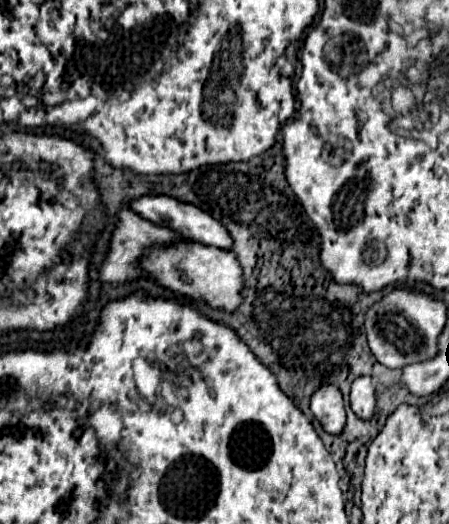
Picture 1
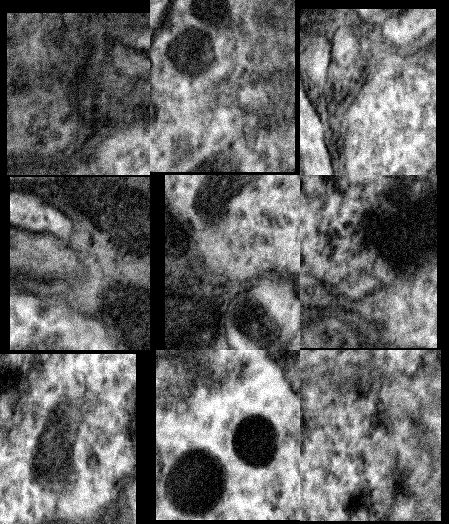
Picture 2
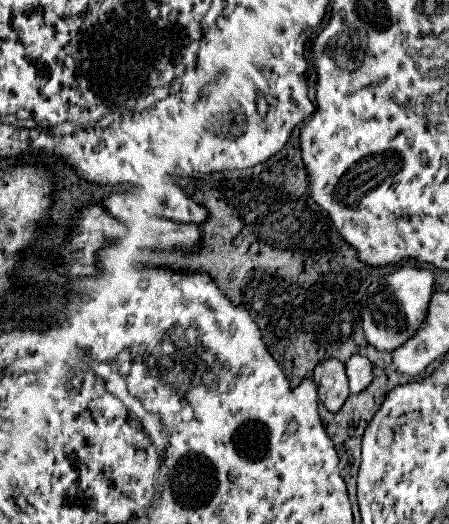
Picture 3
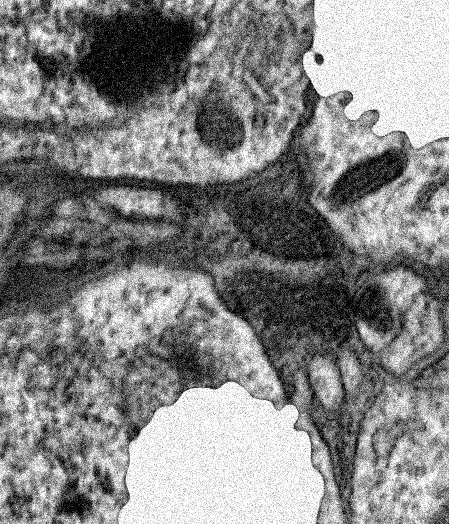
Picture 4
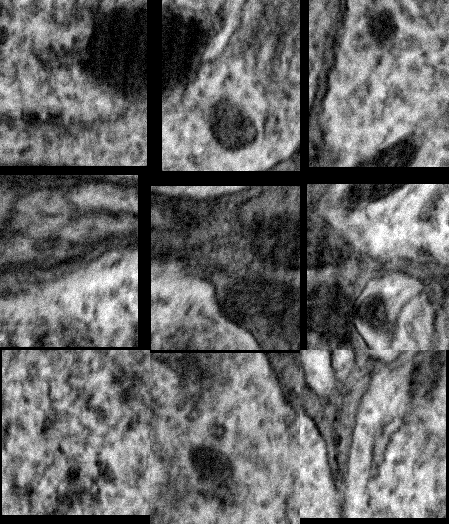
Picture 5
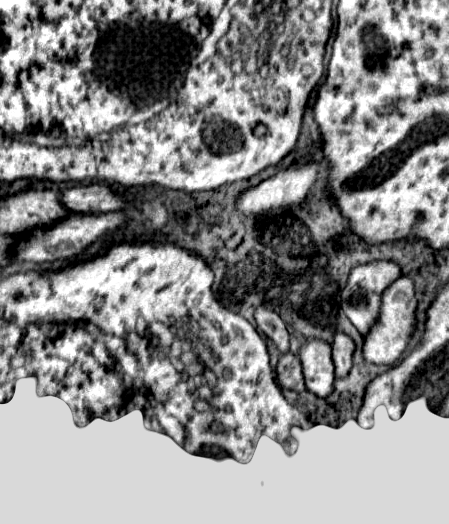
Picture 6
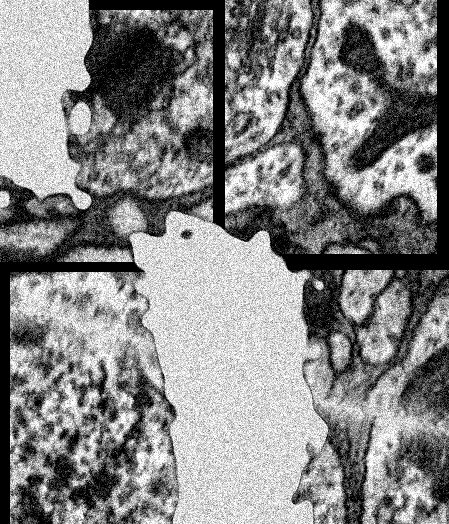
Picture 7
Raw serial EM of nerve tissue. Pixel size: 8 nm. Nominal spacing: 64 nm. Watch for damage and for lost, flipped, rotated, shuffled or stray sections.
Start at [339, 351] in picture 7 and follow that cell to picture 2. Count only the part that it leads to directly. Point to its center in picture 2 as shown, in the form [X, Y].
[345, 47]

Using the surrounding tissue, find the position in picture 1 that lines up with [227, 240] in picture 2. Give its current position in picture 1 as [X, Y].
[362, 240]

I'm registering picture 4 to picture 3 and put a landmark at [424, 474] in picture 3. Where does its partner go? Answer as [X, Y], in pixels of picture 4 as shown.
[420, 480]

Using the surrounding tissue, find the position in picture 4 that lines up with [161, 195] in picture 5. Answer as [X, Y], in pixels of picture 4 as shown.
[160, 185]

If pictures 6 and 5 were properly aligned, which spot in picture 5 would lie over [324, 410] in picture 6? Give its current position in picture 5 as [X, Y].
[321, 404]

